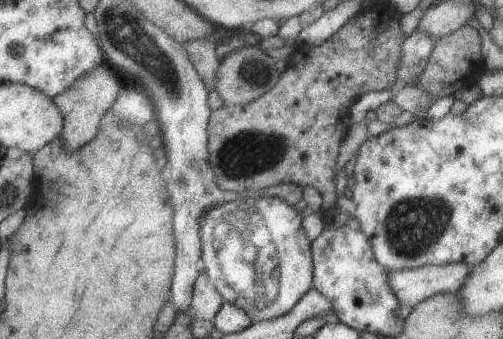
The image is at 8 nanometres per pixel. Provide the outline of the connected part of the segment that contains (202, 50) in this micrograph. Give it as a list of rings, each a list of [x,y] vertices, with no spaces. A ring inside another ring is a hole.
[[[219,28],[218,33],[213,38],[195,40],[184,45],[203,81],[211,92],[216,90],[217,74],[223,61],[223,59],[219,59],[215,44],[220,35],[225,35],[225,29]]]

